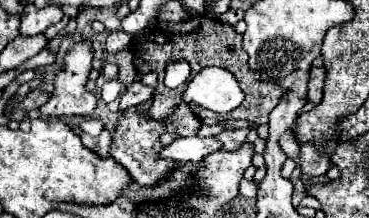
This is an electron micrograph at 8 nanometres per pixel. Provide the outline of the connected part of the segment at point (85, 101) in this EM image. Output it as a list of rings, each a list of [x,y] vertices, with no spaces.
[[[76,43],[64,61],[64,69],[54,79],[54,93],[46,105],[40,107],[44,117],[82,115],[92,117],[96,111],[96,97],[86,91],[84,83],[92,71],[92,43]]]

